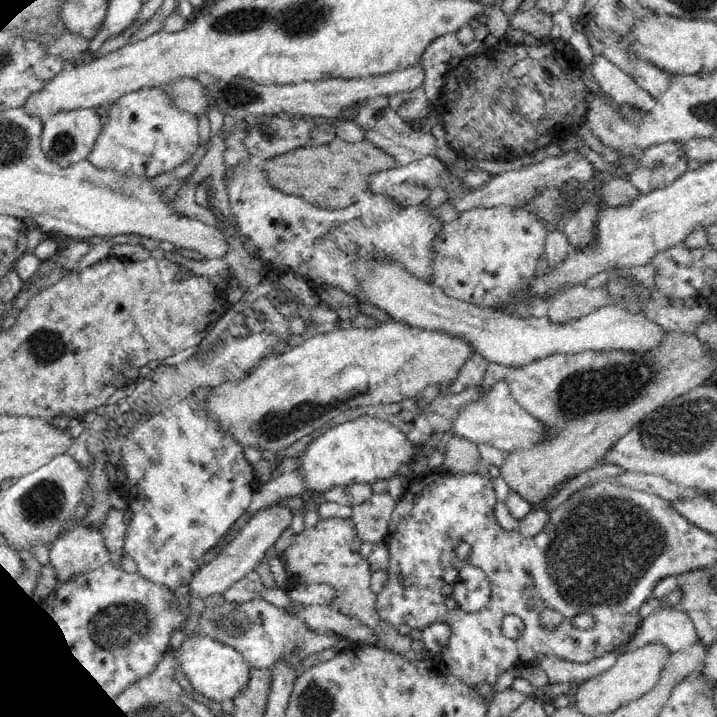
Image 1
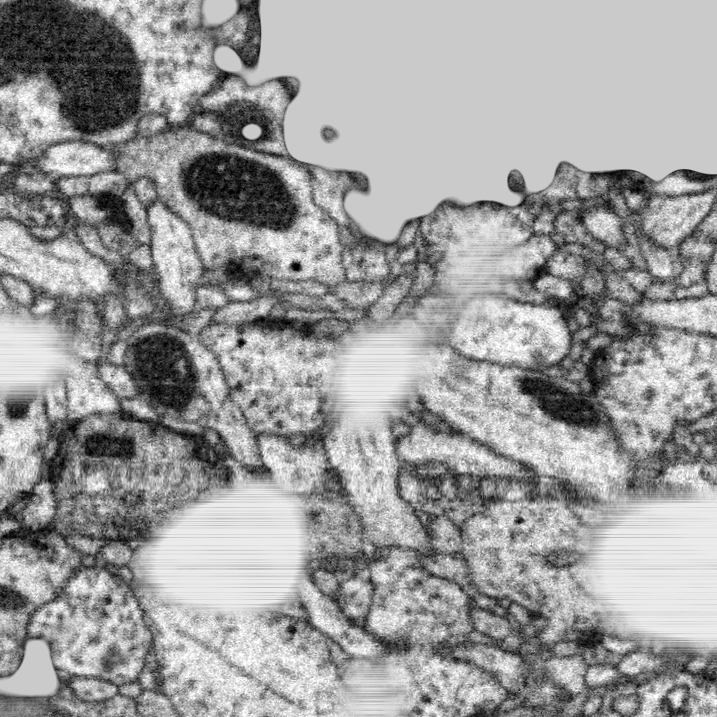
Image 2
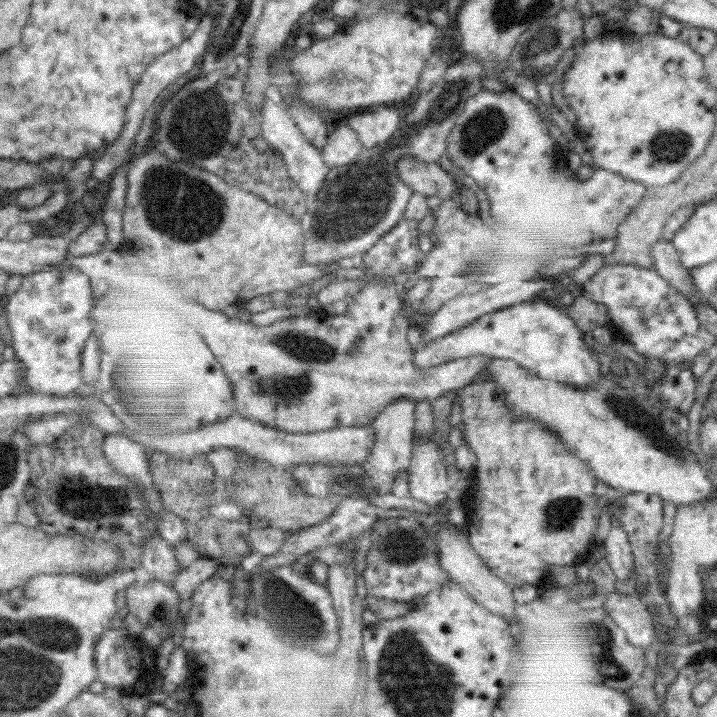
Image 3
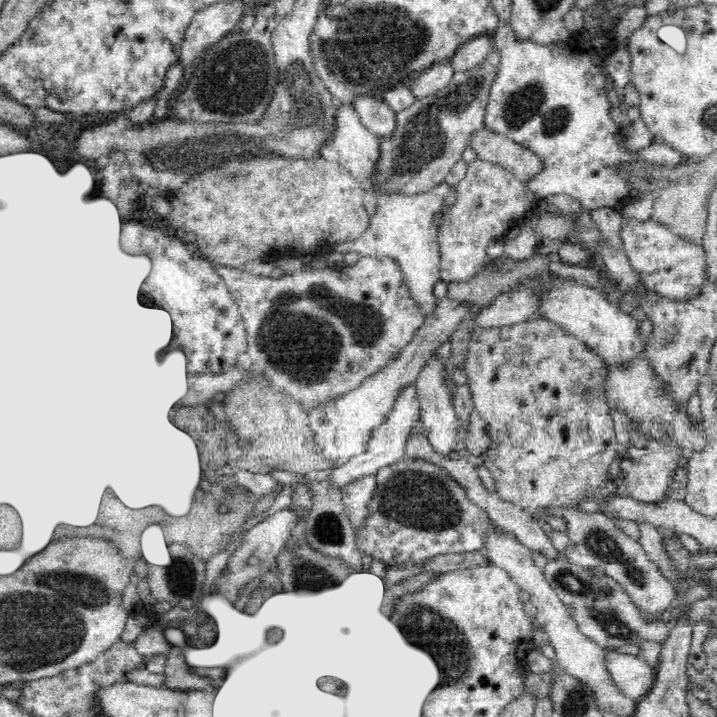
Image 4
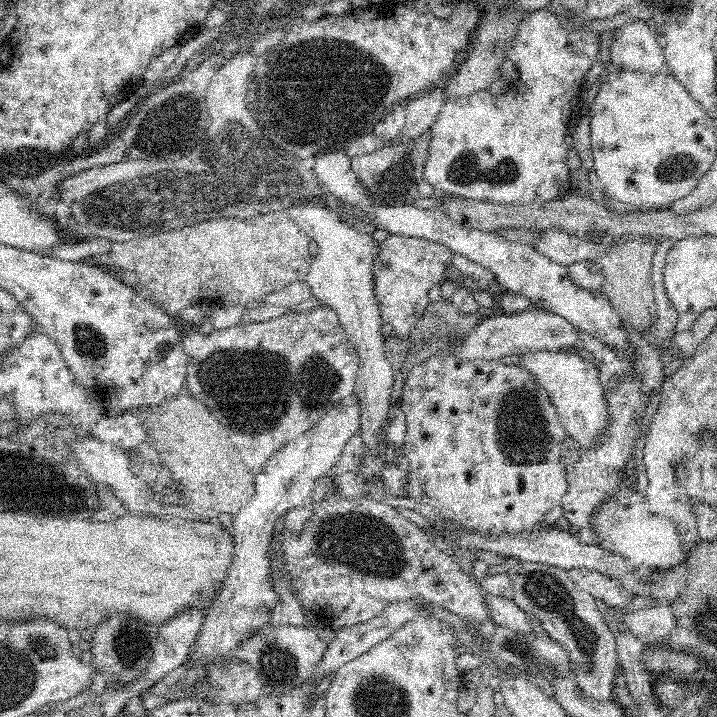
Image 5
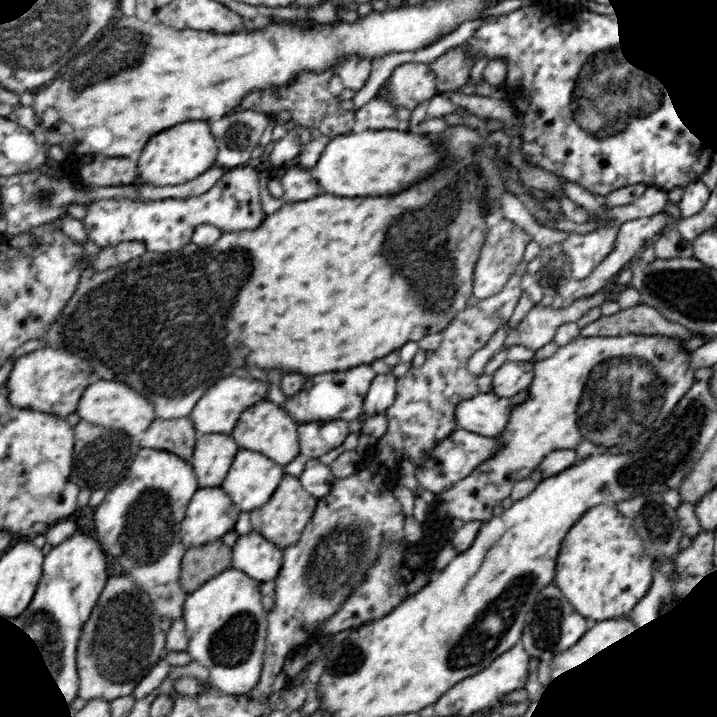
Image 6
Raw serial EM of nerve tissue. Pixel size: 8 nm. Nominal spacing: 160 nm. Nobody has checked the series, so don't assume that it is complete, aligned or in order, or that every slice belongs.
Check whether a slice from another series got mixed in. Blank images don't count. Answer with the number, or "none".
6

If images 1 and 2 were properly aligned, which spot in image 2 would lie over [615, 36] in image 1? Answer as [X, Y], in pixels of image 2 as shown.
[26, 455]

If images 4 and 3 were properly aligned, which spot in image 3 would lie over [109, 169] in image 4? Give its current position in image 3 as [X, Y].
[65, 214]

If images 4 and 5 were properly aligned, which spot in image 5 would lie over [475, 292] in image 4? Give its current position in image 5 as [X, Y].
[422, 341]

